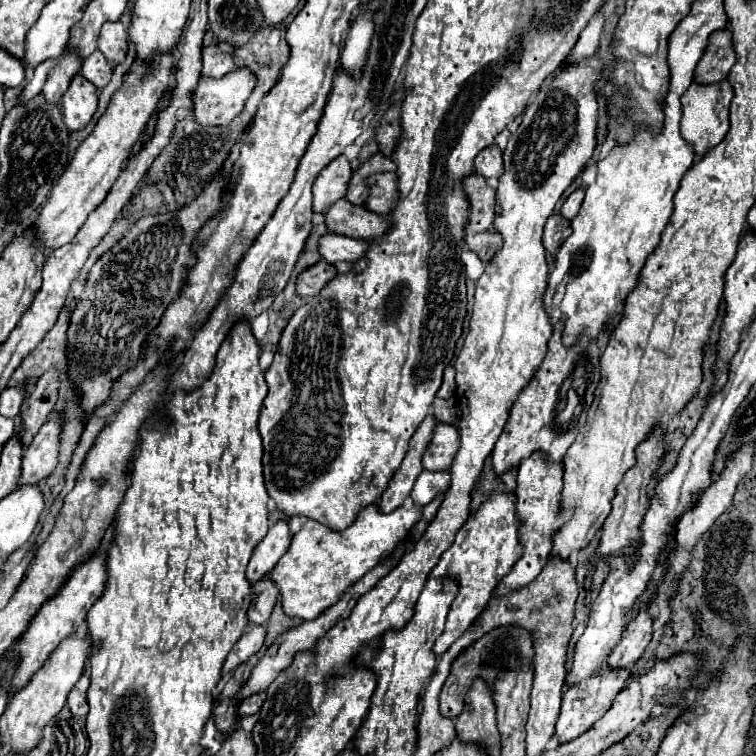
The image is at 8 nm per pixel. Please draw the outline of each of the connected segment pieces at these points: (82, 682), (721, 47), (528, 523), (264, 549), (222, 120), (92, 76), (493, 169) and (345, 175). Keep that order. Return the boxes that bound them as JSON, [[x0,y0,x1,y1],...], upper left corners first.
[[68,674,90,718],[694,28,736,84],[496,452,570,596],[246,520,290,584],[192,68,256,126],[80,52,112,90],[474,144,504,178],[312,156,352,212]]

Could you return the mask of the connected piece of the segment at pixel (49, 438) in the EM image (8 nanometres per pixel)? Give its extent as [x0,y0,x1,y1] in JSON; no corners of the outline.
[18,416,62,488]

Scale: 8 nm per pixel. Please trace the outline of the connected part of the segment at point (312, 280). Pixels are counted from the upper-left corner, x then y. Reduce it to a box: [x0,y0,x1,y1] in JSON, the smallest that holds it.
[296,260,336,298]

